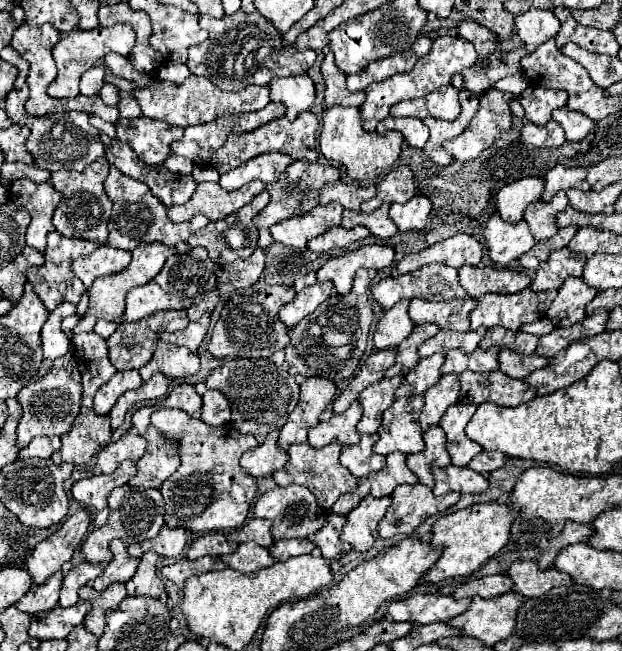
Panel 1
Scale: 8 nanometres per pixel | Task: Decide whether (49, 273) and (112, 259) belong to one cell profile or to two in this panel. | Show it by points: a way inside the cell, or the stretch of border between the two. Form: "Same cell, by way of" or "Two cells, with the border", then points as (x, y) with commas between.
Two cells, with the border (88, 290), (72, 272), (71, 265), (76, 258), (86, 257), (94, 252), (97, 246)

